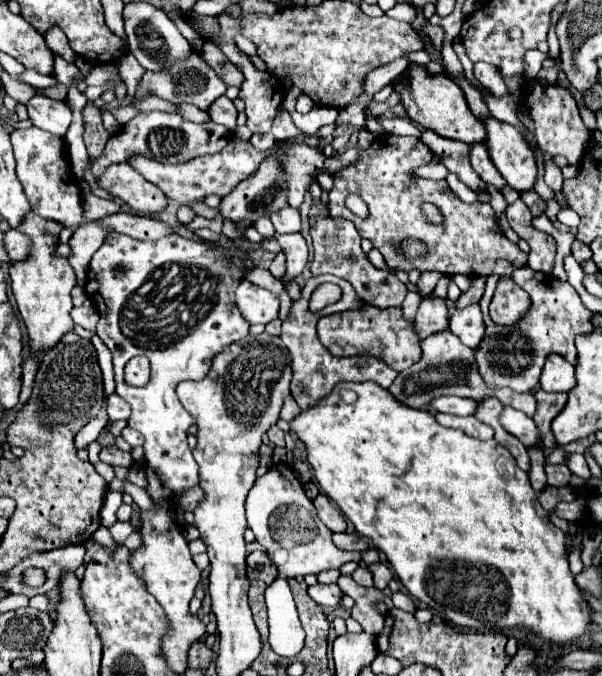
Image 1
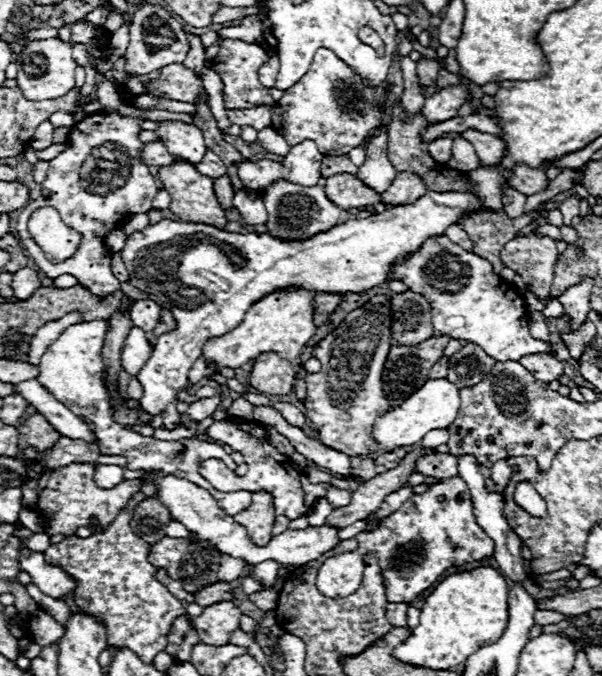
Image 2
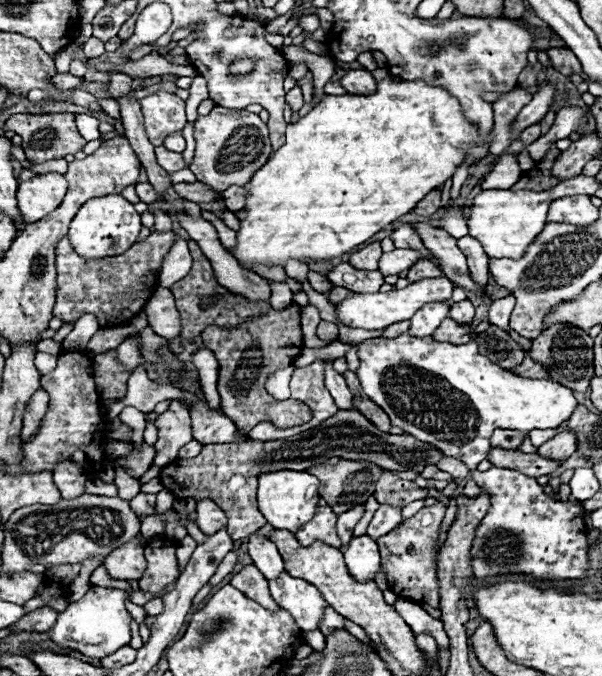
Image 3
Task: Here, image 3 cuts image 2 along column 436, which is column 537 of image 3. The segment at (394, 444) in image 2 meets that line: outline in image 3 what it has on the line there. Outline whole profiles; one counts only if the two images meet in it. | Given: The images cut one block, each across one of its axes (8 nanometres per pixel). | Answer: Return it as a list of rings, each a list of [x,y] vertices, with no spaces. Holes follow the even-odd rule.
[[[400,334],[396,338],[370,338],[358,344],[360,366],[356,376],[362,390],[390,416],[392,426],[404,428],[408,434],[426,440],[426,444],[440,448],[446,456],[462,460],[468,470],[474,470],[488,454],[488,440],[496,428],[530,432],[534,428],[546,430],[556,428],[566,422],[574,408],[578,406],[572,390],[550,380],[532,380],[516,376],[510,370],[500,368],[478,352],[476,342],[468,344],[450,344],[436,342],[432,336],[418,338],[410,334]]]

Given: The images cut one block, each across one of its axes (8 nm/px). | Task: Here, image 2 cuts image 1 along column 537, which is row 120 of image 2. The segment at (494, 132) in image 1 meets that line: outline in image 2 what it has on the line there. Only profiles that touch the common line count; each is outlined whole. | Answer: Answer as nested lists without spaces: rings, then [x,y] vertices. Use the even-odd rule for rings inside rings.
[[[166,120],[166,122],[158,122],[158,128],[154,132],[166,144],[168,152],[174,158],[190,160],[190,164],[198,164],[206,152],[204,136],[200,128],[194,124],[186,124],[180,120]]]

